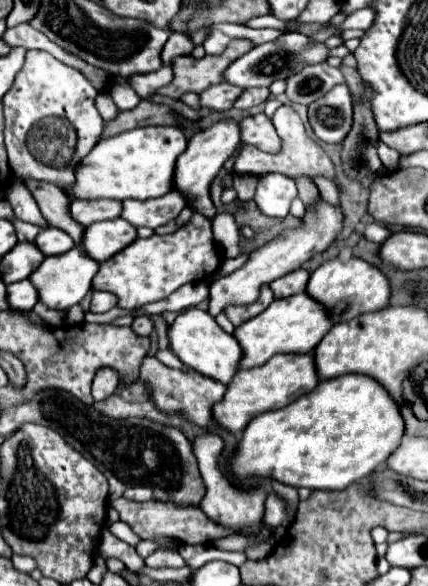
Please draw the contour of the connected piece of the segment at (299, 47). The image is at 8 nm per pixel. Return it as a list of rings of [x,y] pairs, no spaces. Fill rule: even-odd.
[[[285,32],[275,40],[275,50],[269,54],[263,54],[263,44],[249,50],[245,56],[237,58],[227,70],[225,70],[225,82],[241,86],[241,88],[253,88],[253,86],[269,86],[273,80],[285,80],[293,74],[293,68],[297,64],[309,66],[319,64],[329,58],[329,48],[325,42],[313,42],[309,36],[299,32]]]

